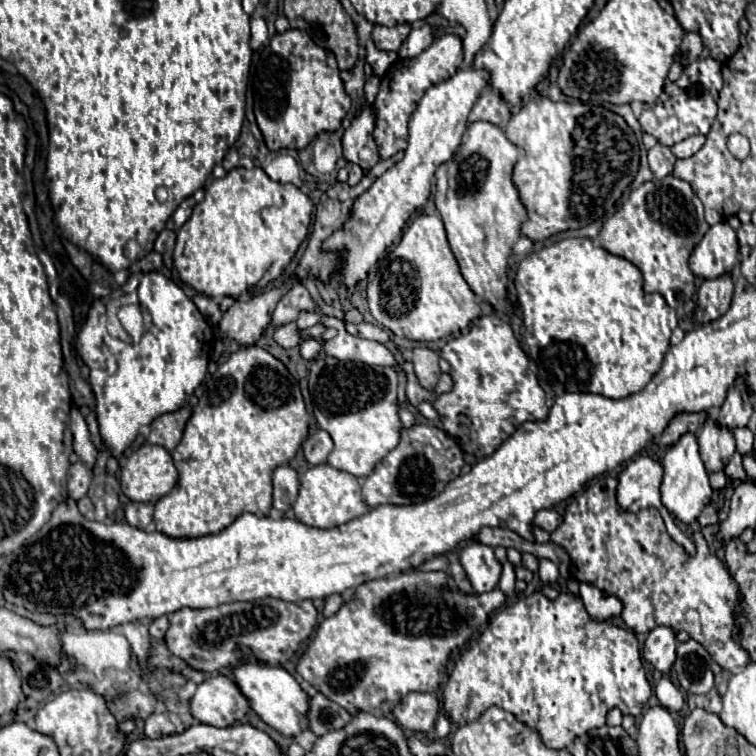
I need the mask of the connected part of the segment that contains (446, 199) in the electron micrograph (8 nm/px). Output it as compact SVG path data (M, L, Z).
M475 121L467 125L453 159L443 163L435 173L435 205L445 223L451 251L465 281L475 295L487 299L493 307L503 305L507 311L511 311L511 305L505 299L507 257L521 235L521 223L527 219L525 207L511 181L517 157L519 149L505 137L501 127L487 121Z

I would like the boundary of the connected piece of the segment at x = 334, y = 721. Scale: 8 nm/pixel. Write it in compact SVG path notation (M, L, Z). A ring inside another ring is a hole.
M317 693L309 701L307 727L315 737L343 729L349 721L351 721L351 715L343 707L339 707L337 703L329 701L325 695Z

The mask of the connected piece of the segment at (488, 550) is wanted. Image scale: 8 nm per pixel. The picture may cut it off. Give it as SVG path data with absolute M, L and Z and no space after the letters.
M469 543L459 553L461 567L477 593L491 591L501 577L501 563L493 555L493 547L483 543Z

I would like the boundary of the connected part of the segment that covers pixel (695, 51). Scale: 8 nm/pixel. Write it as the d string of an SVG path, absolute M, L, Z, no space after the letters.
M687 31L685 37L683 37L683 43L681 43L681 53L687 61L695 61L703 51L703 39L699 33L693 33L693 31Z

